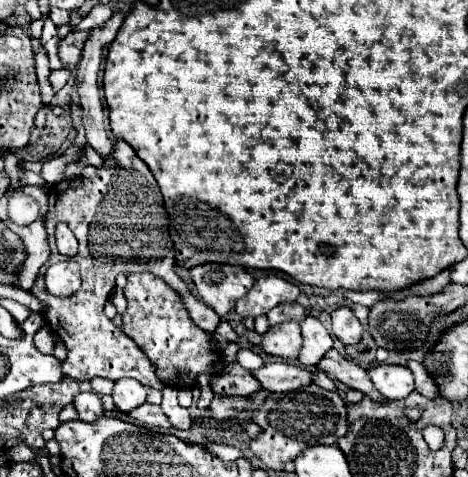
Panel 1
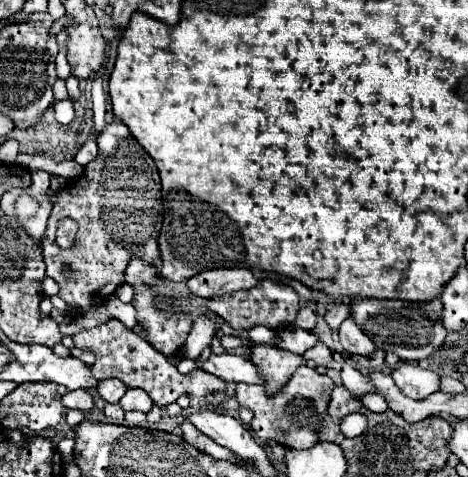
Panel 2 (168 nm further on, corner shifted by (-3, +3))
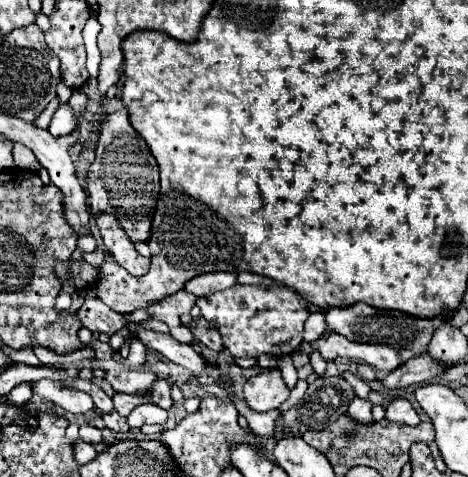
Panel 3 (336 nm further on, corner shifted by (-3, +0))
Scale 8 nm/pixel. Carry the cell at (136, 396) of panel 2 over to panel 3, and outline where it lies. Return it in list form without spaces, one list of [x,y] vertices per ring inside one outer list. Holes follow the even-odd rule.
[[[141,404],[127,416],[129,426],[141,428],[143,424],[165,424],[167,422],[167,410],[159,408],[157,404]]]

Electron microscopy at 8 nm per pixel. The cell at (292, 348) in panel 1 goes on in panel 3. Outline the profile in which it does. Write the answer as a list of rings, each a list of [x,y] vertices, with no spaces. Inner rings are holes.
[[[279,368],[265,370],[245,382],[245,402],[257,412],[279,408],[287,398],[289,386],[285,384]]]

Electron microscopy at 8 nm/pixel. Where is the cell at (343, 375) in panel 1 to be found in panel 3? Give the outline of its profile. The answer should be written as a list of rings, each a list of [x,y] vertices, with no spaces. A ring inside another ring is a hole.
[[[393,398],[387,406],[387,418],[393,420],[393,422],[403,422],[407,426],[417,426],[421,420],[419,420],[419,414],[415,412],[413,404],[405,398]]]

